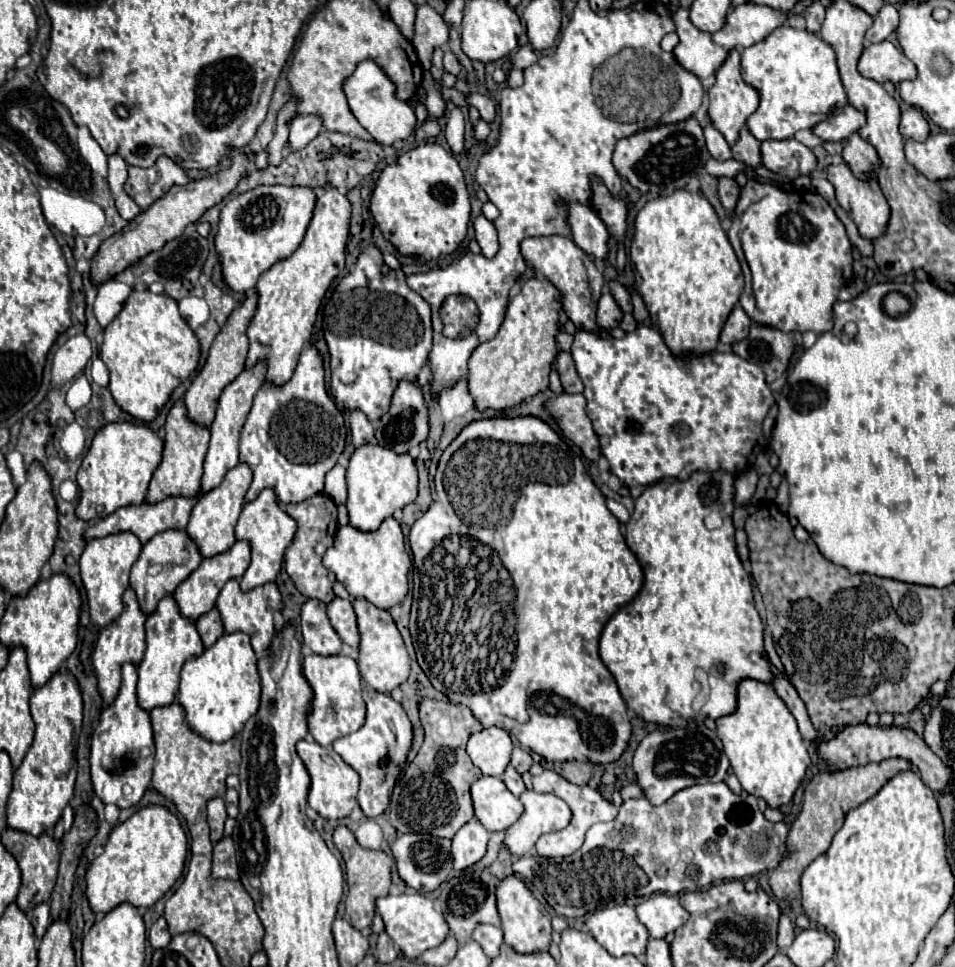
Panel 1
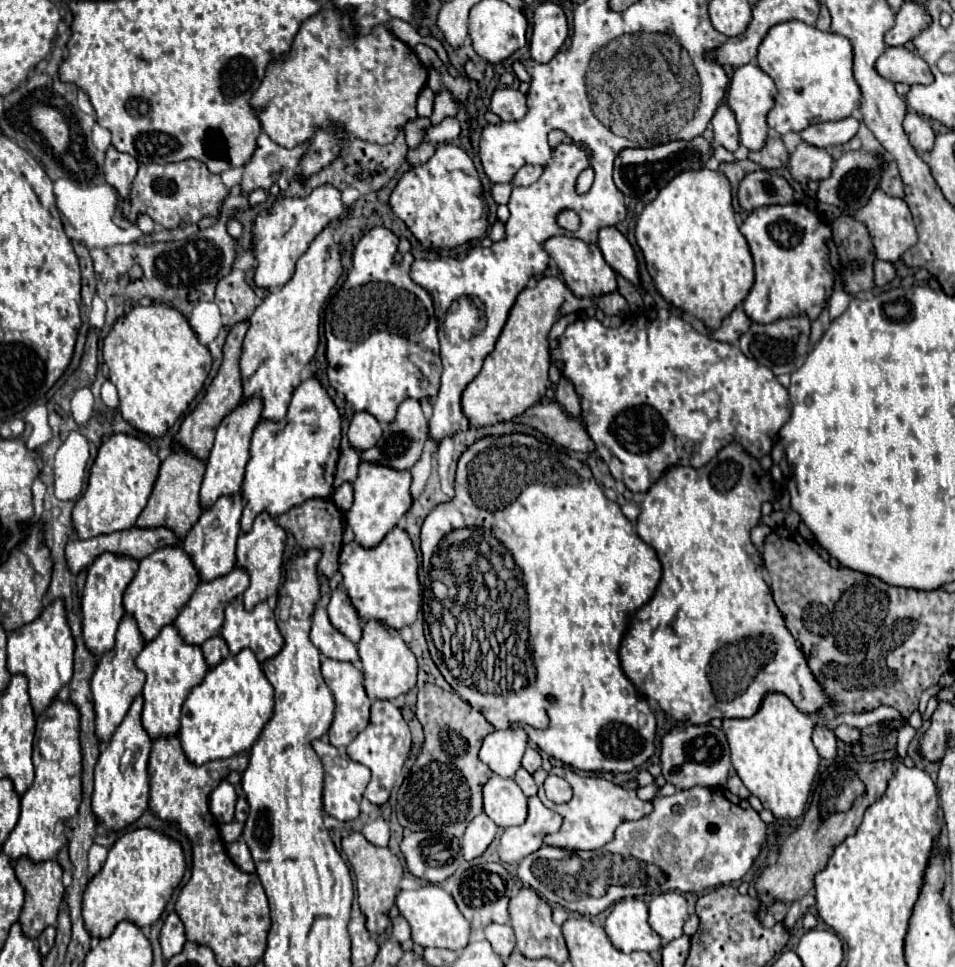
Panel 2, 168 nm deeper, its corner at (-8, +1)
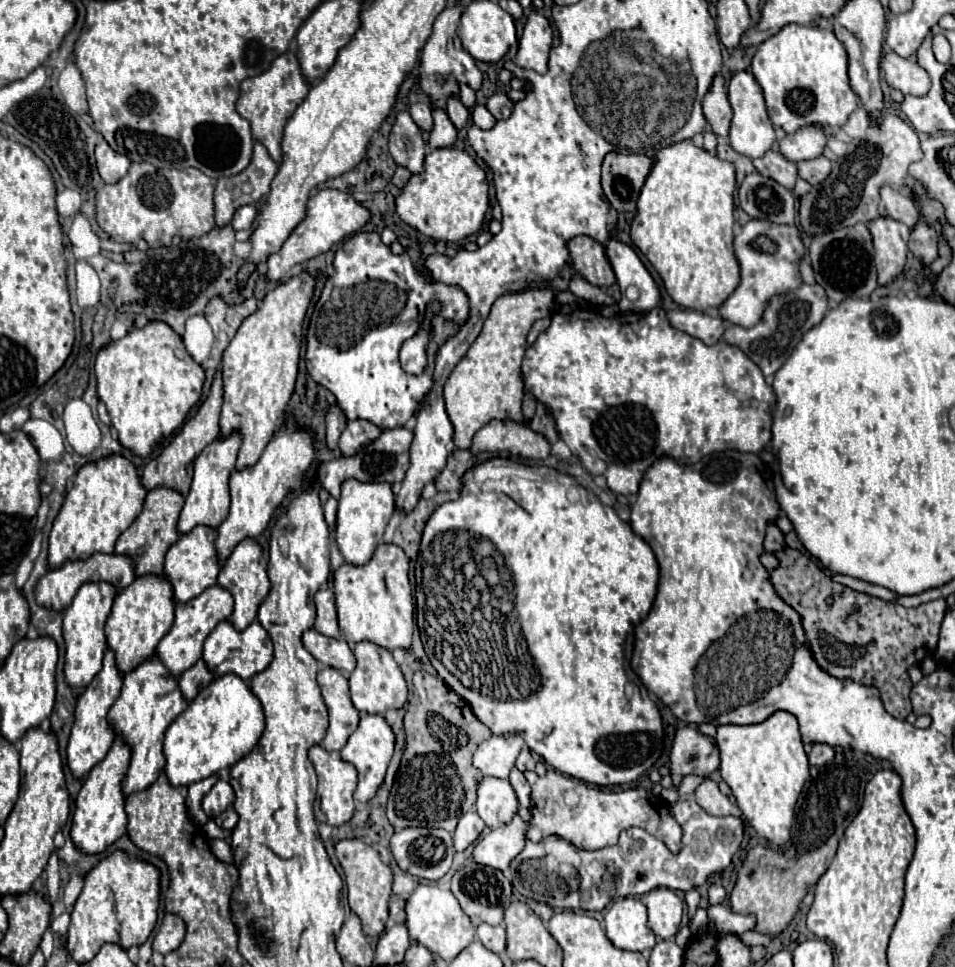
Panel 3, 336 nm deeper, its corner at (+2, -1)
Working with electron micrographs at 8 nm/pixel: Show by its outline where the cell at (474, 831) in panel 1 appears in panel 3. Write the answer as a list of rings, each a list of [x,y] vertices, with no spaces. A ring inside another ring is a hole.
[[[468,810],[466,814],[462,814],[460,820],[458,820],[458,826],[456,826],[454,834],[452,834],[456,850],[458,850],[458,852],[466,850],[466,848],[478,838],[478,834],[484,830],[484,826],[486,826],[486,824],[484,824],[484,820],[478,816],[476,810]]]

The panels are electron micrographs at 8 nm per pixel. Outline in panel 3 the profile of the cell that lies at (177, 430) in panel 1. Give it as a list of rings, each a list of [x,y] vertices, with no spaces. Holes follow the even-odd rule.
[[[156,488],[146,494],[142,512],[134,520],[134,524],[126,532],[122,532],[122,536],[118,538],[118,548],[114,548],[114,554],[124,554],[124,556],[132,558],[136,576],[162,574],[164,556],[166,556],[168,548],[180,538],[176,532],[176,524],[178,524],[178,514],[180,514],[182,506],[184,506],[184,496],[170,488]]]

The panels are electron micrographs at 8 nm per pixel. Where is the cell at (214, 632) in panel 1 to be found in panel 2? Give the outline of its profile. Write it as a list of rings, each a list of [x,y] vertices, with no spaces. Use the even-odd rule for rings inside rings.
[[[220,634],[214,636],[214,638],[208,638],[202,644],[202,652],[204,652],[204,658],[206,658],[208,666],[218,664],[220,660],[224,660],[224,656],[230,656],[230,650],[228,650],[228,646],[226,646],[226,642]]]

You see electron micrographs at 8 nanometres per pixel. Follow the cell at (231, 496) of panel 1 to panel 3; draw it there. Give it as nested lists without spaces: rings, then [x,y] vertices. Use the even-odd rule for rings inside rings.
[[[196,526],[190,534],[184,534],[168,550],[166,562],[164,562],[164,576],[172,584],[174,602],[186,604],[192,598],[196,598],[198,594],[202,594],[206,588],[216,584],[216,578],[218,578],[218,572],[220,572],[220,564],[218,564],[214,540],[216,540],[216,530],[206,528],[206,526]]]

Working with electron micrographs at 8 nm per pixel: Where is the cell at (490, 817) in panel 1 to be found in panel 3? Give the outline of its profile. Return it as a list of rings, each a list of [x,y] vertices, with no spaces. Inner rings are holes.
[[[486,776],[478,786],[476,808],[488,828],[500,828],[518,812],[518,798],[508,780]]]

